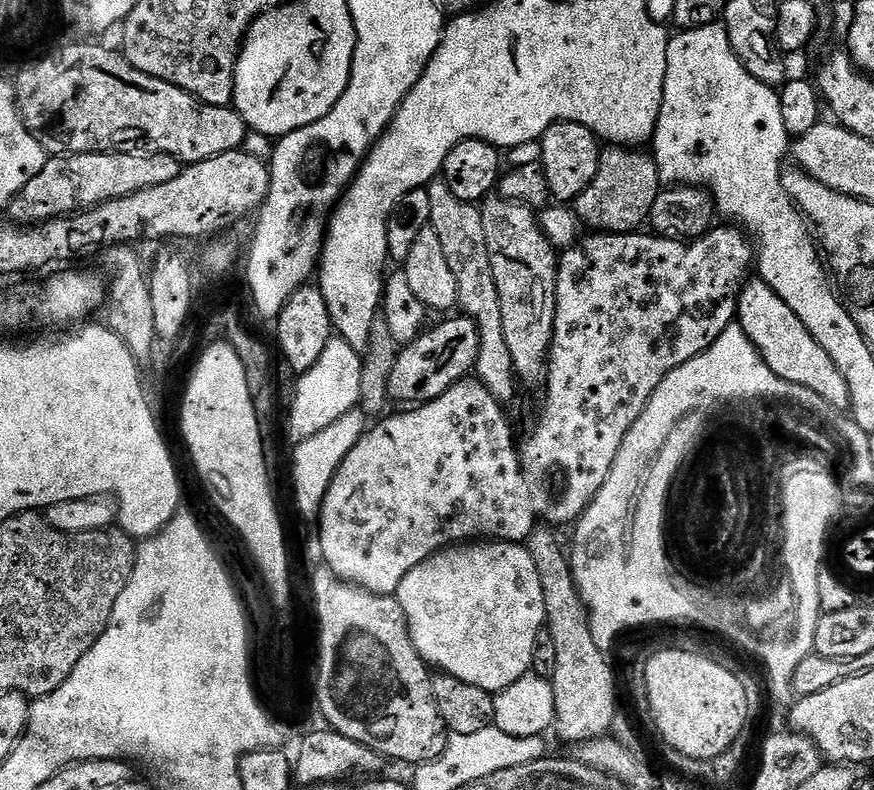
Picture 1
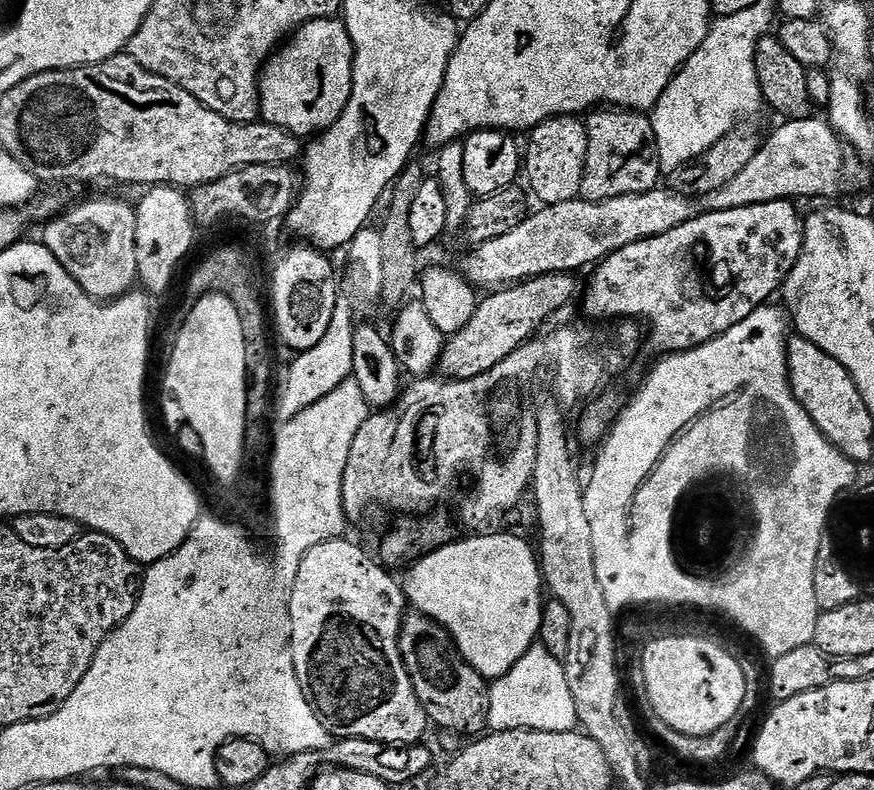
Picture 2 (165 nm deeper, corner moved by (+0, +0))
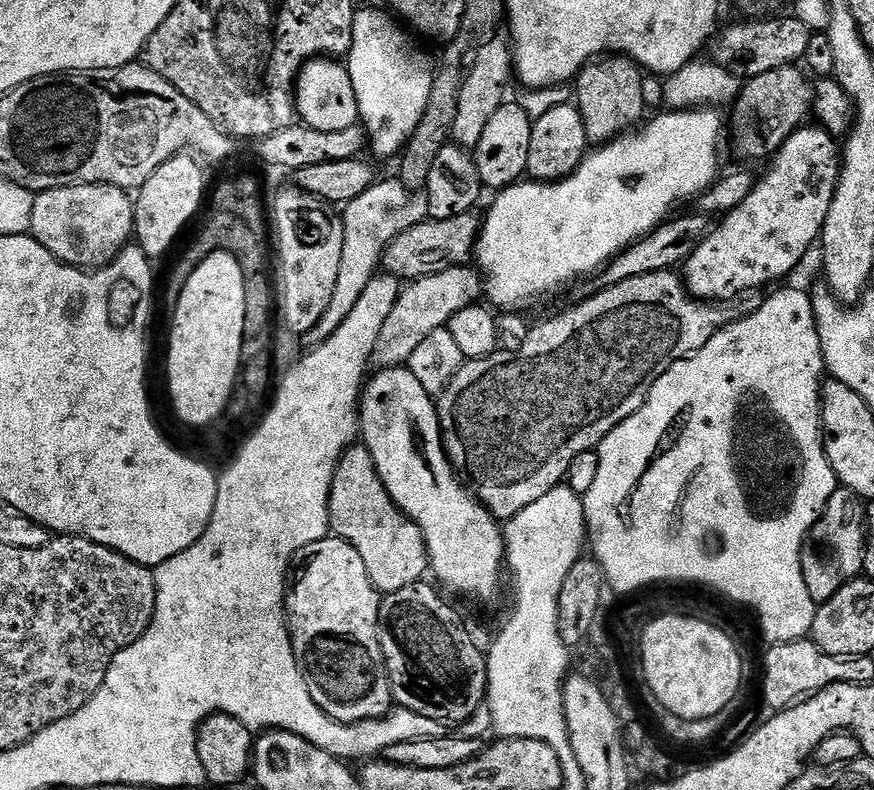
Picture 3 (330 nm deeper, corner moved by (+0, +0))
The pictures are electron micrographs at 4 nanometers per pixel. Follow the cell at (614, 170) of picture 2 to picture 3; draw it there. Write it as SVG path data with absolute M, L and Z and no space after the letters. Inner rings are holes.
M608 58L603 62L589 62L576 77L574 100L582 114L589 145L603 146L609 140L614 140L618 136L625 135L629 130L635 129L645 119L643 82L627 80L624 77L630 75L632 71L634 71L634 65L631 60Z

